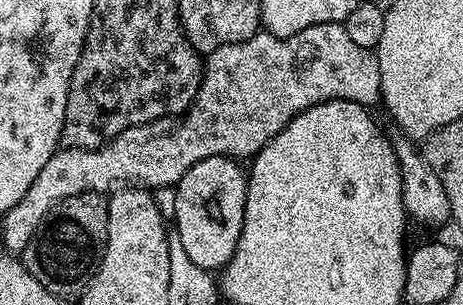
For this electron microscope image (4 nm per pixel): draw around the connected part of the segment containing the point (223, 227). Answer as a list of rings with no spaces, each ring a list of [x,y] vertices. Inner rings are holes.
[[[213,156],[210,160],[196,162],[192,170],[180,178],[174,192],[174,224],[176,235],[183,243],[184,251],[196,262],[197,266],[207,270],[223,269],[226,261],[236,250],[235,240],[240,238],[242,229],[242,205],[244,203],[244,168],[237,159],[228,156]]]

